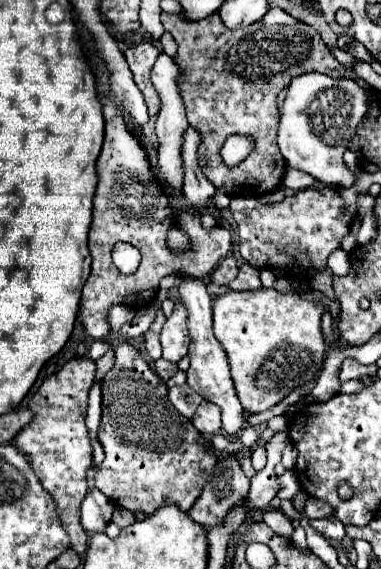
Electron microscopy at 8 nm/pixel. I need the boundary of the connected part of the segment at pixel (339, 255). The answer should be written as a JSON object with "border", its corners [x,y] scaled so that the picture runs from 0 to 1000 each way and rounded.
{"border":[[[882,438],[877,445],[866,445],[866,459],[861,459],[861,469],[871,473],[877,483],[913,483],[919,480],[919,455],[913,455],[913,445],[903,438]]]}

